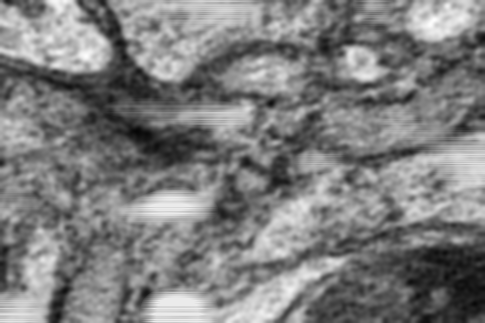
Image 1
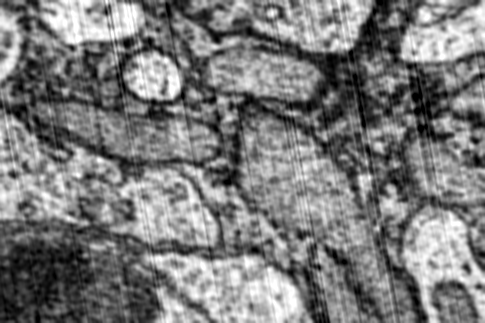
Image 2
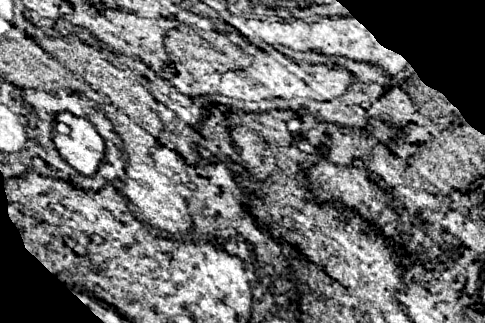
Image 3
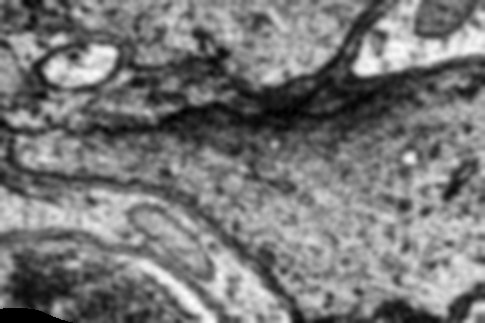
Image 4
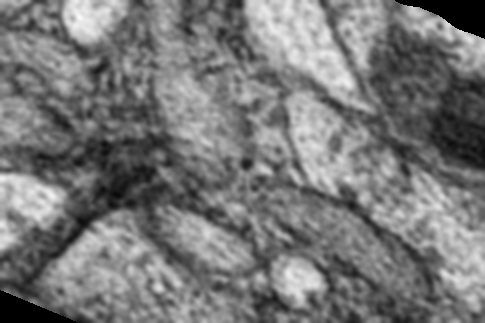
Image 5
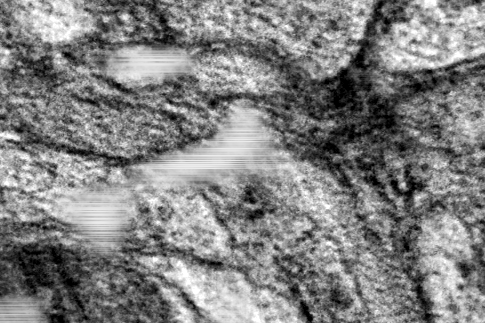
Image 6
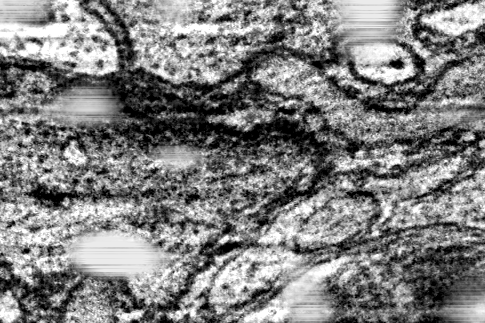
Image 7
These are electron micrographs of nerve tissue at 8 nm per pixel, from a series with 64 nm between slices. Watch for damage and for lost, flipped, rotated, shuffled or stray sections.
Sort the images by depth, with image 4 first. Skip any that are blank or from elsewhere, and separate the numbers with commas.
4, 7, 3, 1, 6, 5, 2

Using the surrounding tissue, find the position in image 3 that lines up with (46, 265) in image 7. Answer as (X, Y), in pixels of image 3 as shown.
(454, 221)

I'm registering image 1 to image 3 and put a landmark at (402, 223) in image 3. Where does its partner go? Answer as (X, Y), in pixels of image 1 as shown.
(83, 228)

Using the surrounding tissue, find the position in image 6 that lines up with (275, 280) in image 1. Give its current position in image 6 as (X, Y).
(209, 280)

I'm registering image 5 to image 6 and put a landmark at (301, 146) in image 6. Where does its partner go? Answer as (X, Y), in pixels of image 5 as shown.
(182, 153)

